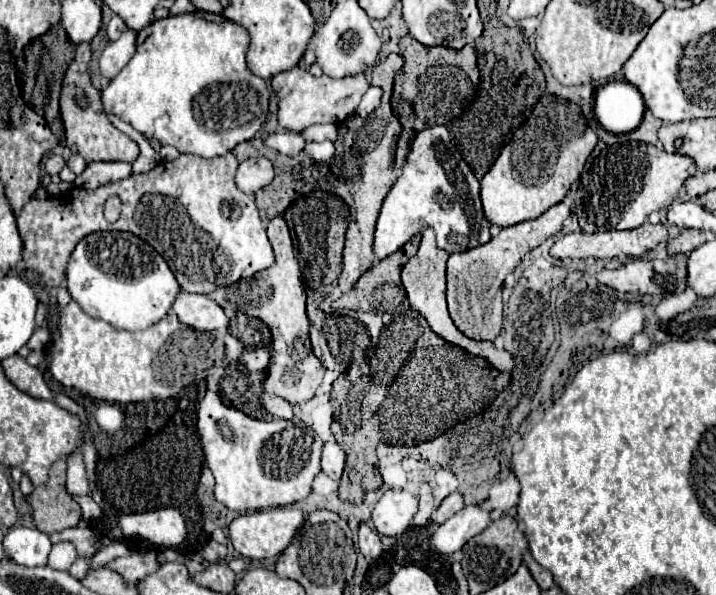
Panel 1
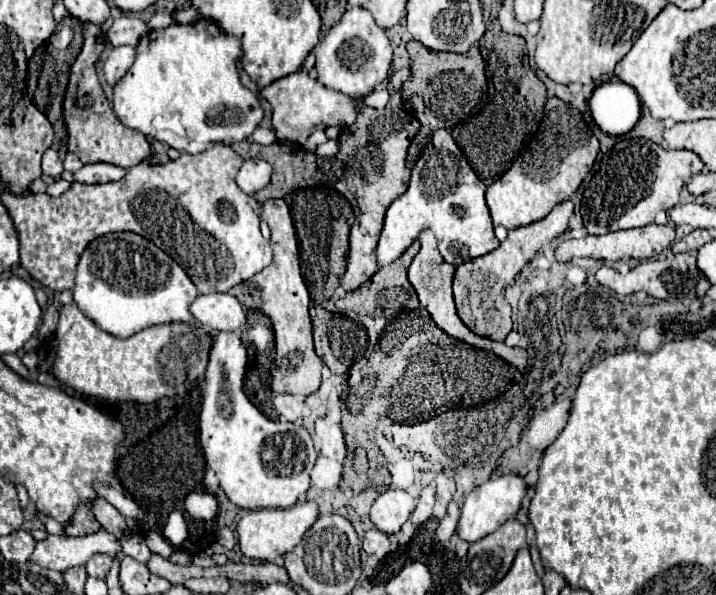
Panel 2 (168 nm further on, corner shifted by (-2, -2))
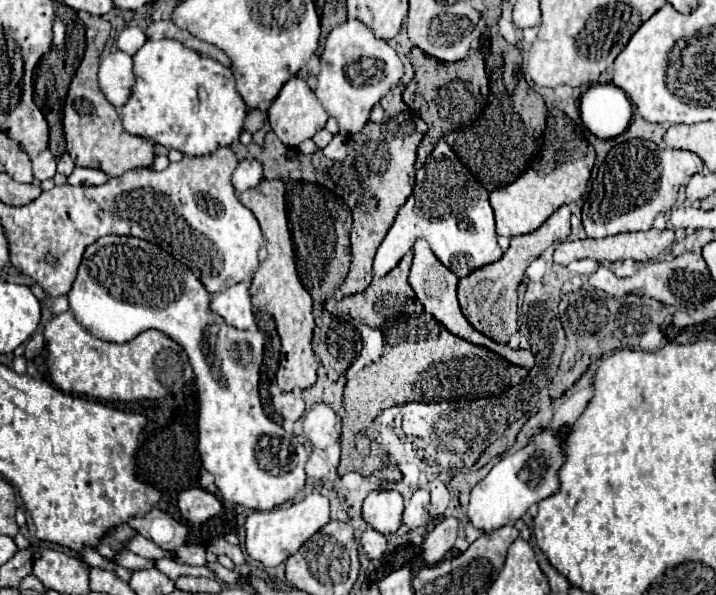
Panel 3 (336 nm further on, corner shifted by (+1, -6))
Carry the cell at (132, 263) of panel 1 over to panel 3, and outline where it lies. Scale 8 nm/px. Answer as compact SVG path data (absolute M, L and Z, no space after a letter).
M106 235L84 251L84 259L68 293L68 301L78 323L102 341L126 343L146 329L158 329L186 351L198 389L198 453L202 467L214 475L216 487L228 503L268 511L290 501L304 489L304 463L308 459L304 445L298 443L296 437L282 439L286 437L286 431L278 423L270 421L262 409L258 383L264 359L264 335L258 329L234 329L222 317L214 315L210 311L210 293L184 263L144 239Z

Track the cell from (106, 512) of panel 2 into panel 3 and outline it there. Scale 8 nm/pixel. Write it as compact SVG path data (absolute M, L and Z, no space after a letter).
M136 535L128 545L126 545L132 553L140 555L140 557L146 557L146 559L162 559L162 557L172 557L172 551L166 551L166 549L160 549L156 543L152 543L150 539L142 537L142 535Z

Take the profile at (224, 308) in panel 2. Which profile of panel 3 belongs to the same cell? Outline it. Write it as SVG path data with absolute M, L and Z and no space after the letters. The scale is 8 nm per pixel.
M242 281L224 293L212 297L210 309L236 329L254 329L254 307L250 297L250 281Z

